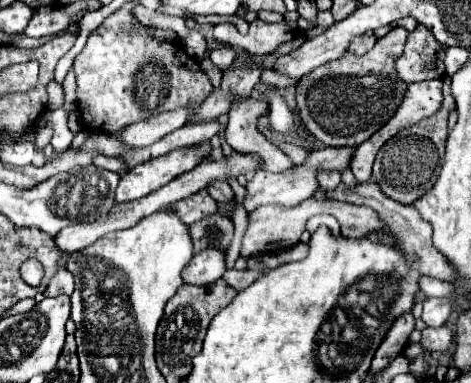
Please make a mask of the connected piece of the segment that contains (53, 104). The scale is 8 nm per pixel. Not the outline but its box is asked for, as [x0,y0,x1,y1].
[48,81,64,109]

